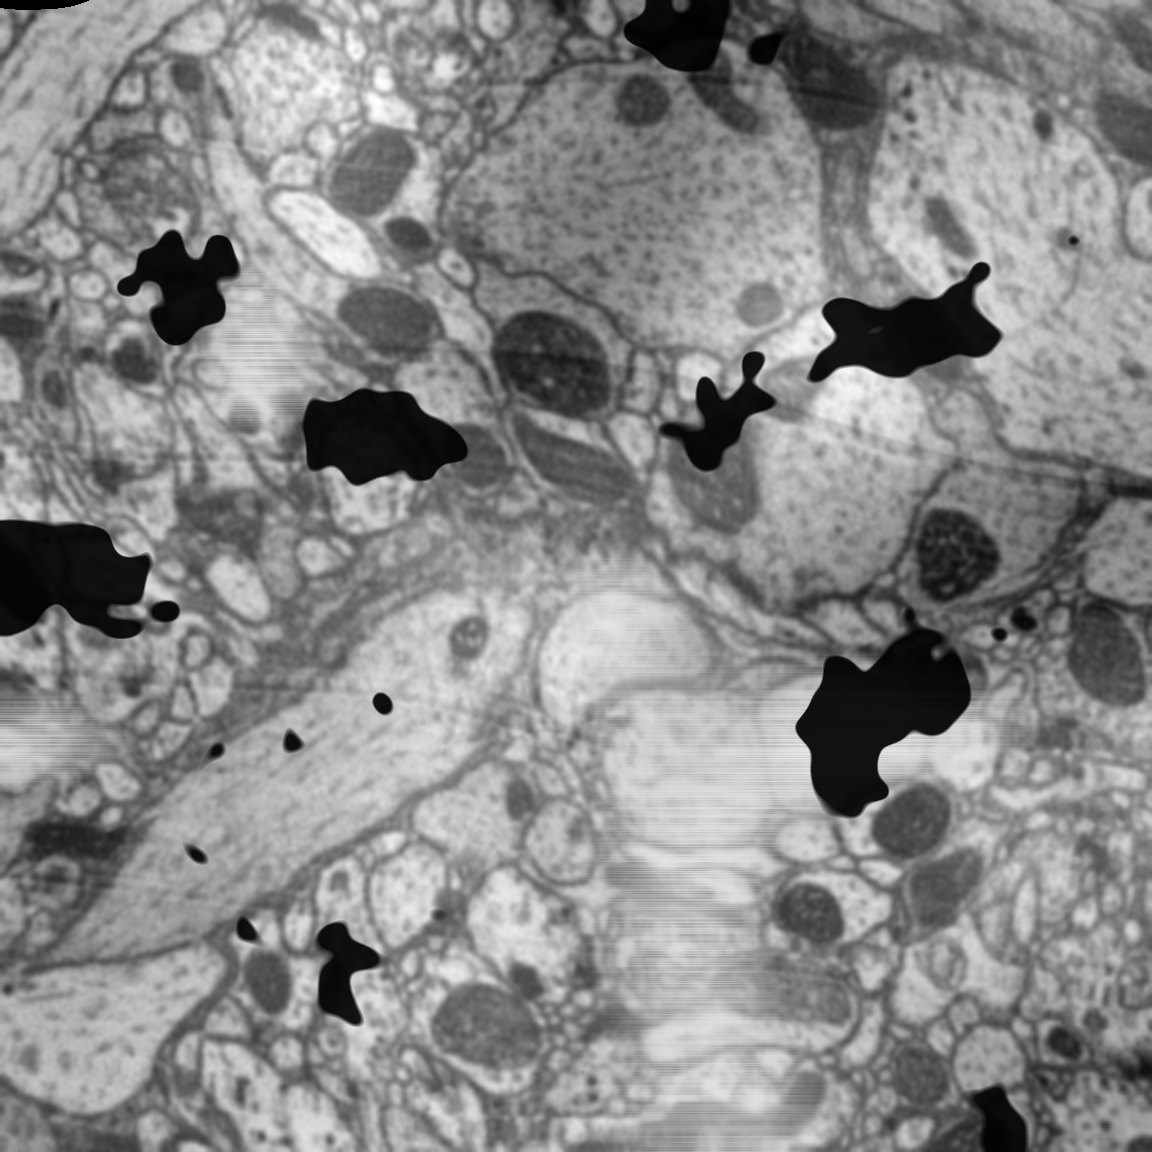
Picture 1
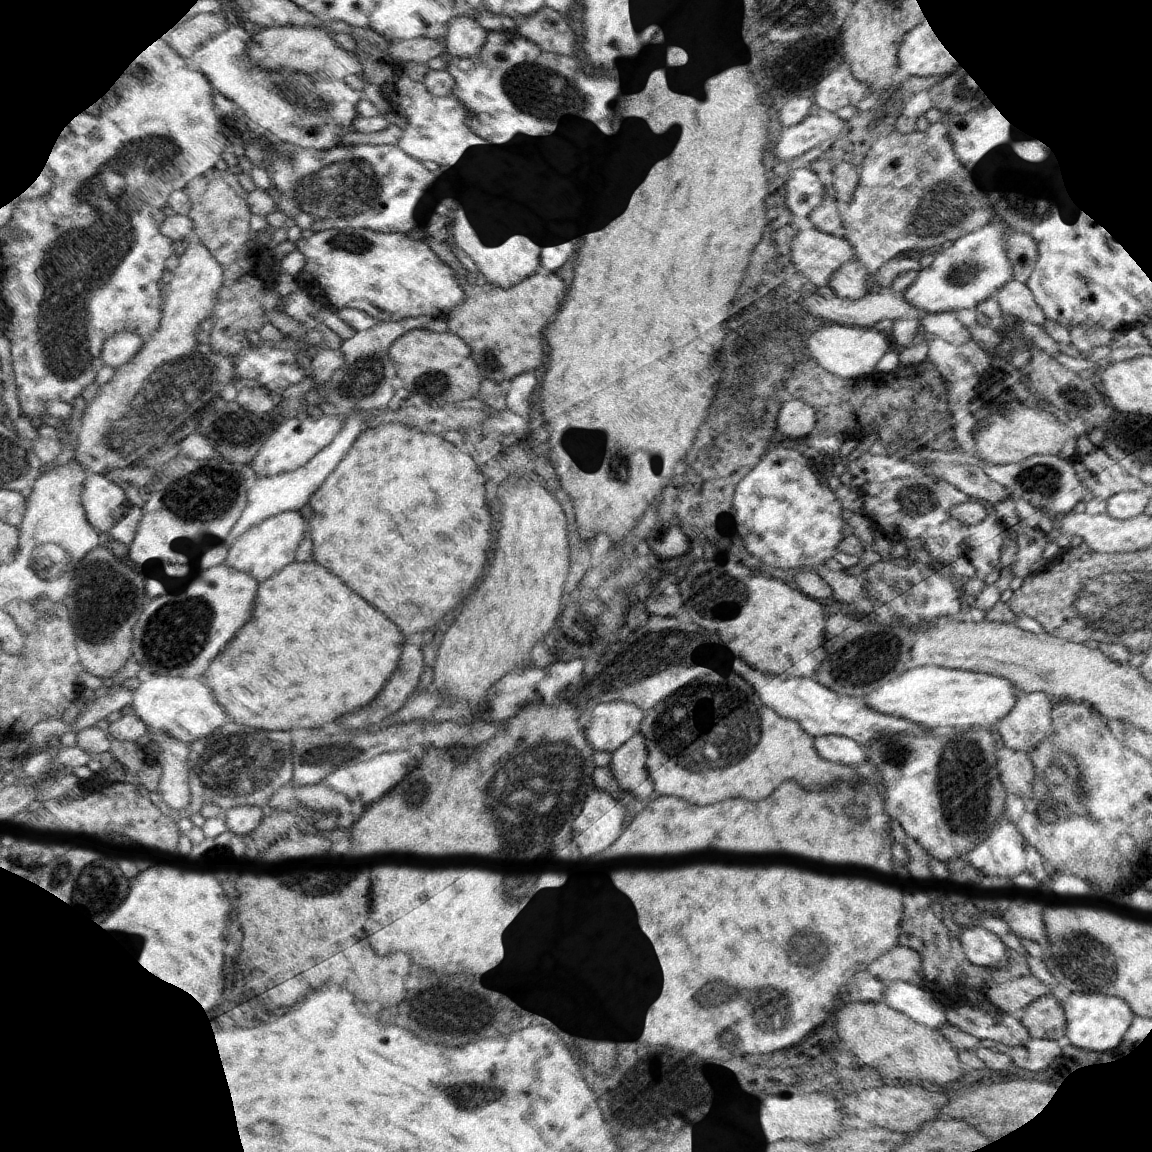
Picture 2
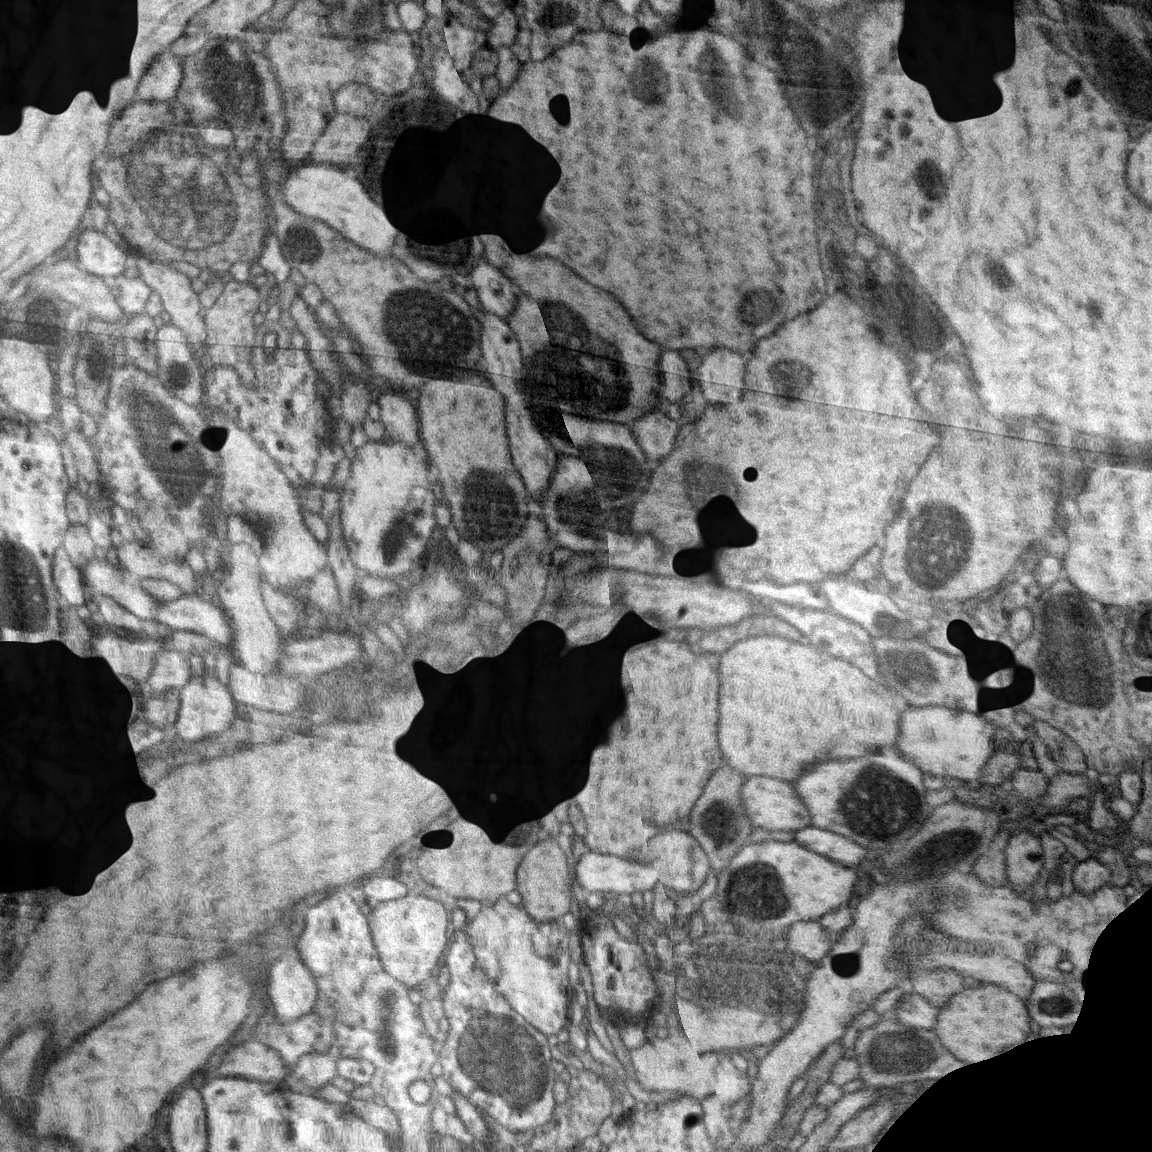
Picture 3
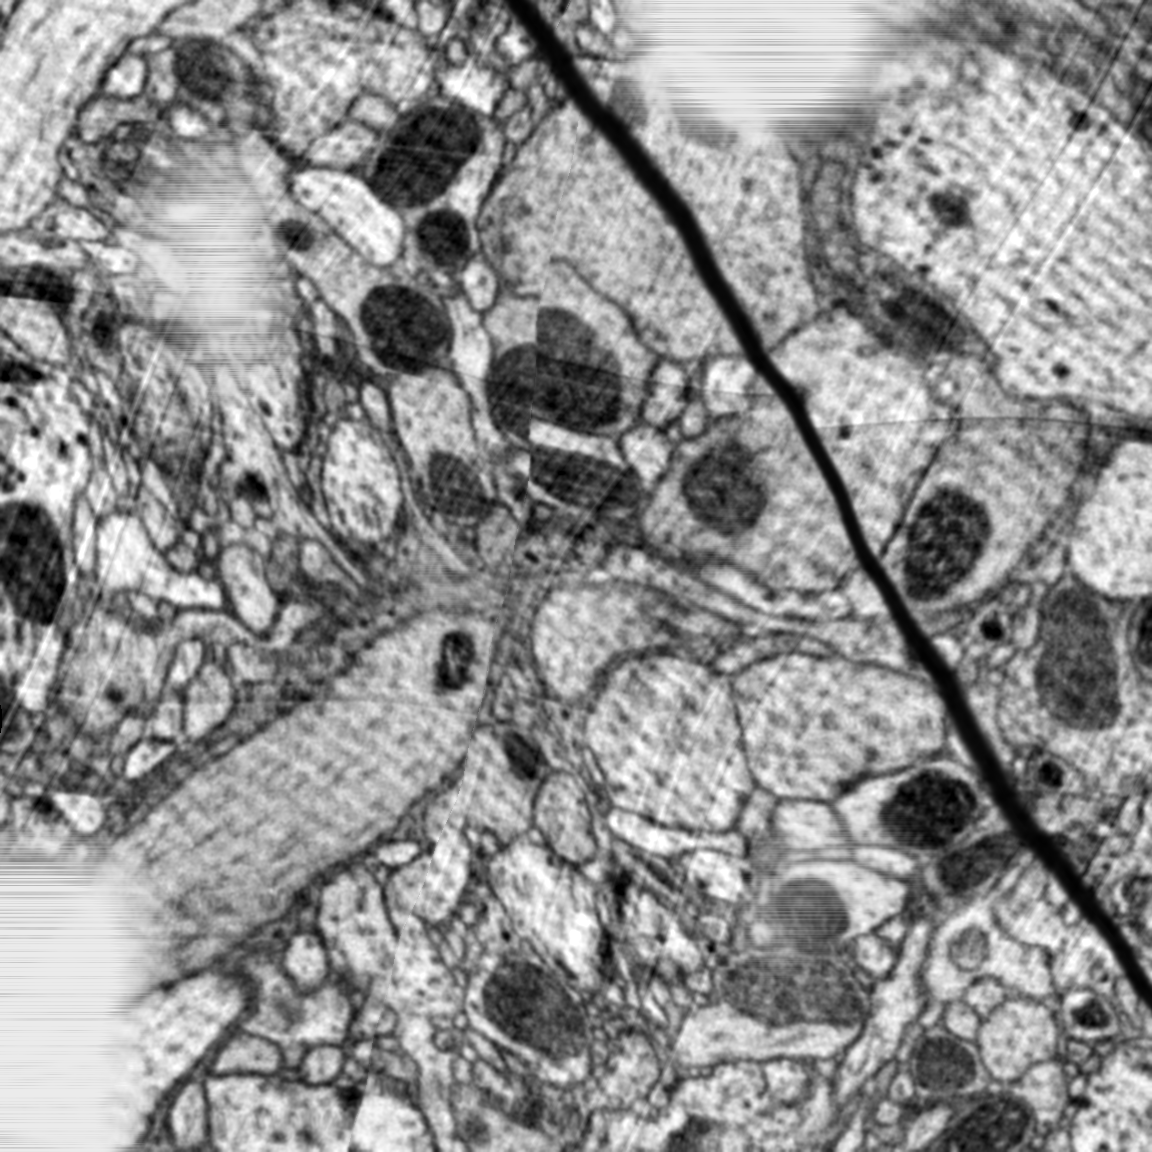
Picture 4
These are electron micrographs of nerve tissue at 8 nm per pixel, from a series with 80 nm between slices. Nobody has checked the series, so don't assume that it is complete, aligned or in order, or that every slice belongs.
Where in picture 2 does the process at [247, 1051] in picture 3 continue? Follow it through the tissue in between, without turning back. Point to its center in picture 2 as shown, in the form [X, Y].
[550, 30]

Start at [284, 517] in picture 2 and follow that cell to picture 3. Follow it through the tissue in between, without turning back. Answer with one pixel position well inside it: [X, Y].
[771, 803]

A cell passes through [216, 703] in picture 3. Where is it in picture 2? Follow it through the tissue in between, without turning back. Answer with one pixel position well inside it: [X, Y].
[818, 255]

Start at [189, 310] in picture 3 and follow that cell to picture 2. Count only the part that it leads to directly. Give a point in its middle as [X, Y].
[1102, 534]

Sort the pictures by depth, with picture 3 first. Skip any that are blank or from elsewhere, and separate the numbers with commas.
3, 4, 1, 2

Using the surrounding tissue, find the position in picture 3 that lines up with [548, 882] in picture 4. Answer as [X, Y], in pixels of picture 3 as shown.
[524, 938]

